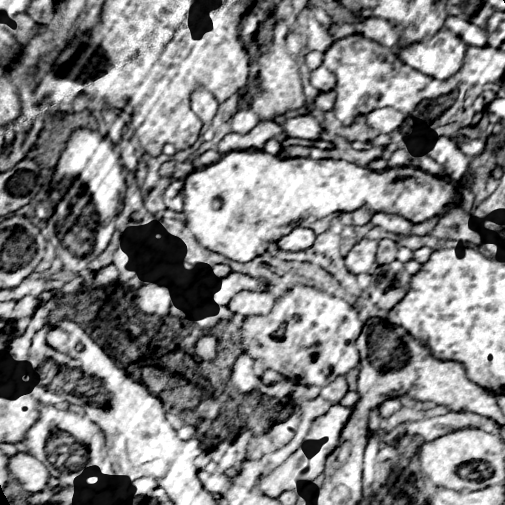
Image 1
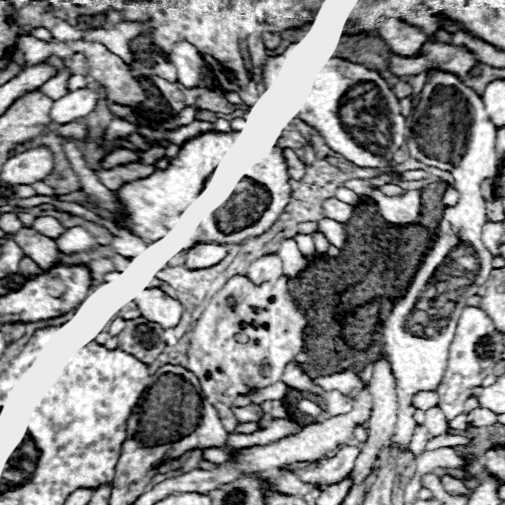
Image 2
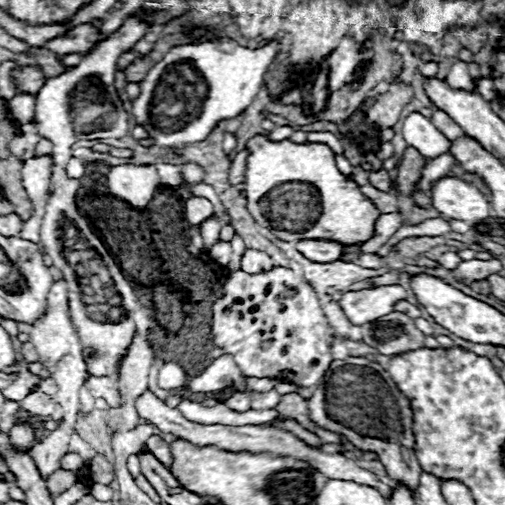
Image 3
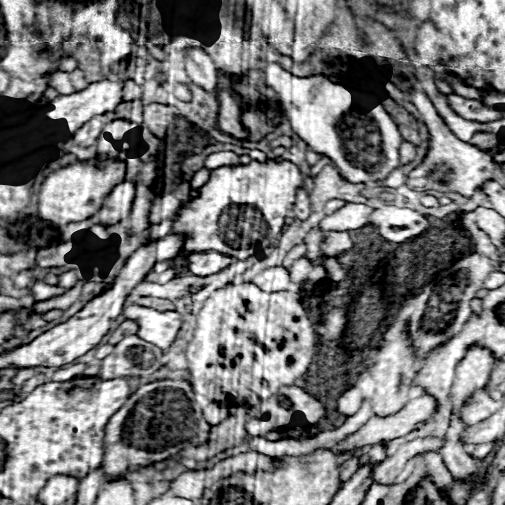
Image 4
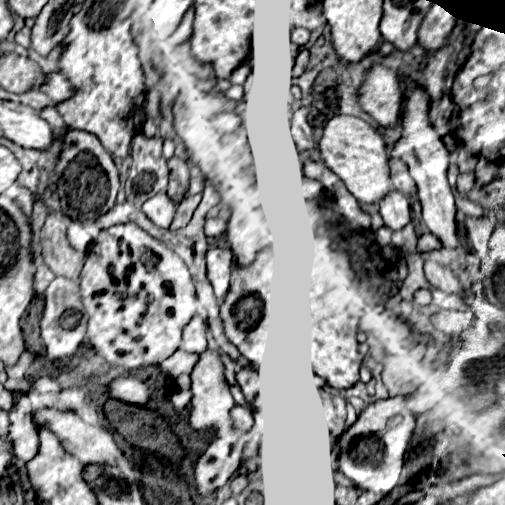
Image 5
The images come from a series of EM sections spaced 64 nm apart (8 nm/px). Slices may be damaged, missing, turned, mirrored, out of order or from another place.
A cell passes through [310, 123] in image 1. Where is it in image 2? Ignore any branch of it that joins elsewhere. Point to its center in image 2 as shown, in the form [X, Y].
[121, 129]

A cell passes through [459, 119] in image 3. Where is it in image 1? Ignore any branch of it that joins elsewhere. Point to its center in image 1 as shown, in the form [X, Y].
[439, 56]

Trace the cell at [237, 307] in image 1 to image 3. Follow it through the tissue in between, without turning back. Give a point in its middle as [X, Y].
[252, 260]

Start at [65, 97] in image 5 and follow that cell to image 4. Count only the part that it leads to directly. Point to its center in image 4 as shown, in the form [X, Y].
[58, 489]

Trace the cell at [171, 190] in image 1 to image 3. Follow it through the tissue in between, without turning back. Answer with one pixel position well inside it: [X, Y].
[236, 167]

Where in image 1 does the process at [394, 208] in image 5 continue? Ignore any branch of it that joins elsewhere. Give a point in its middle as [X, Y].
[323, 81]

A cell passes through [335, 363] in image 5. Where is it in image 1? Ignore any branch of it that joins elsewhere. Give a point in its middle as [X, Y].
[263, 198]

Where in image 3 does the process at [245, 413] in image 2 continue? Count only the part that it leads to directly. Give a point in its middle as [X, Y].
[265, 401]

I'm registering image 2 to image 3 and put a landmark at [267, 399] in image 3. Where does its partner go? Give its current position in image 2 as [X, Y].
[255, 410]

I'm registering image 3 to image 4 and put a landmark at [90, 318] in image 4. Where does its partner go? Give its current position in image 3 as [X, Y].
[439, 291]

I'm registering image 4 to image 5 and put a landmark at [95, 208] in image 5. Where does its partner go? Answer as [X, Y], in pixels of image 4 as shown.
[184, 400]

